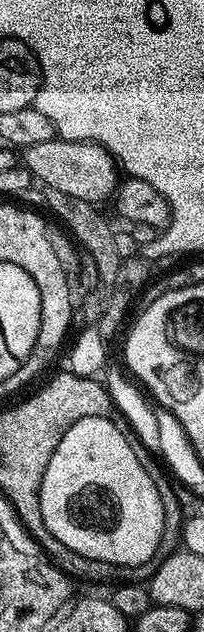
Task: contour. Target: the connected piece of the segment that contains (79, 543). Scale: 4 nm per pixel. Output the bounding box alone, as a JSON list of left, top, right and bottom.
[40,417,164,567]

